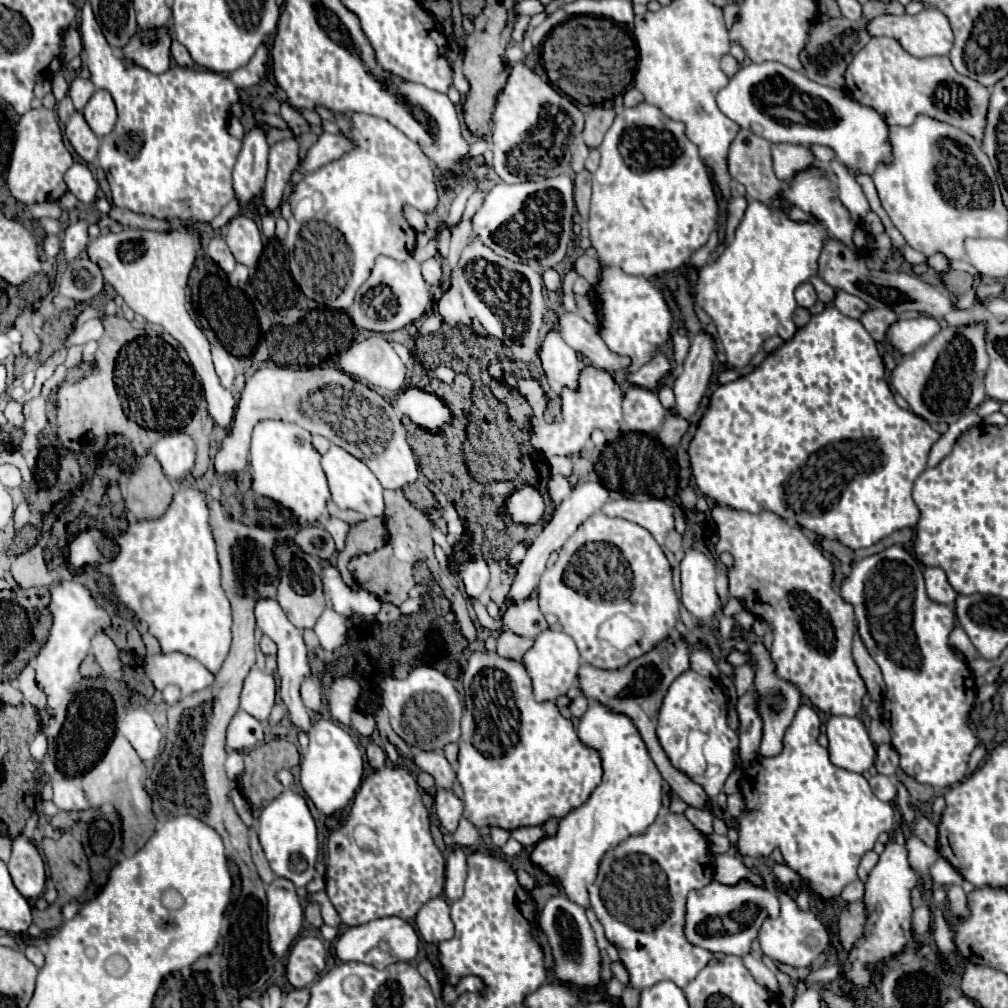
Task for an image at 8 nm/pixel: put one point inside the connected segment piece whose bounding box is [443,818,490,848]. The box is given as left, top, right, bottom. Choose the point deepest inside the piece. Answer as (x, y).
(467, 835)

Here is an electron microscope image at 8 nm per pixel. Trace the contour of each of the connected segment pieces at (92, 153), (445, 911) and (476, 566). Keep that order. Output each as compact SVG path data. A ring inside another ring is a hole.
M73 112L73 116L69 118L67 126L65 126L65 134L71 142L71 146L75 148L75 152L91 162L95 156L97 156L97 148L99 148L99 140L97 136L93 134L93 130L89 128L89 124L85 122L83 114L81 112Z
M437 896L421 906L415 916L415 924L425 942L443 942L453 936L453 922L449 918L449 904L443 896Z
M471 558L459 568L459 578L467 596L481 596L489 584L489 566L481 558Z

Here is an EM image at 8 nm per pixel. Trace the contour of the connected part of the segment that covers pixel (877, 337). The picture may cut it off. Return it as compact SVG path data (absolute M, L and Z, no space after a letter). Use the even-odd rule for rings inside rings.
M869 310L861 318L865 330L871 334L871 338L877 344L885 344L887 342L887 334L885 332L895 320L897 320L897 316L893 312L887 312L887 310Z

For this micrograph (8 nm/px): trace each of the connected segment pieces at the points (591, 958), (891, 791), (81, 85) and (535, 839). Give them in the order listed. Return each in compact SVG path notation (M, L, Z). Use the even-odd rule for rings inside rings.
M565 894L553 896L547 900L539 914L539 926L547 934L553 958L555 958L555 974L561 982L573 984L573 986L595 986L599 982L599 948L595 942L593 928L585 916L585 910L569 900Z
M883 774L871 776L869 786L871 786L873 794L883 802L891 802L897 796L897 788L895 788L895 784L893 784L893 780L889 776L883 776Z
M77 76L69 86L69 96L75 104L75 110L83 110L83 106L87 104L87 100L91 98L93 92L95 92L95 86L91 84L91 80L83 80Z
M527 826L513 830L511 836L526 847L535 845L543 839L546 834L539 826Z

